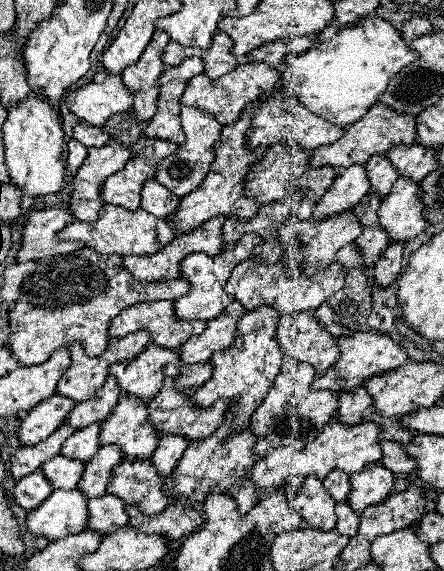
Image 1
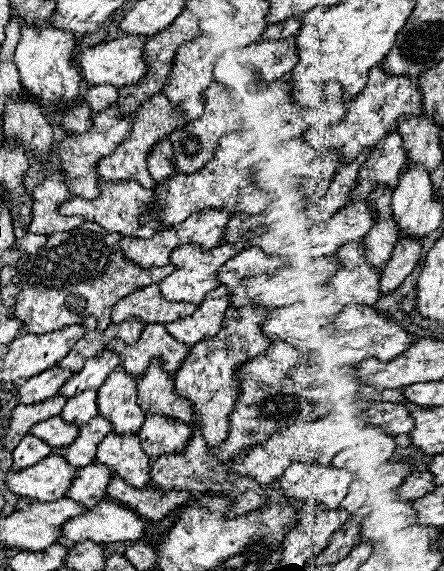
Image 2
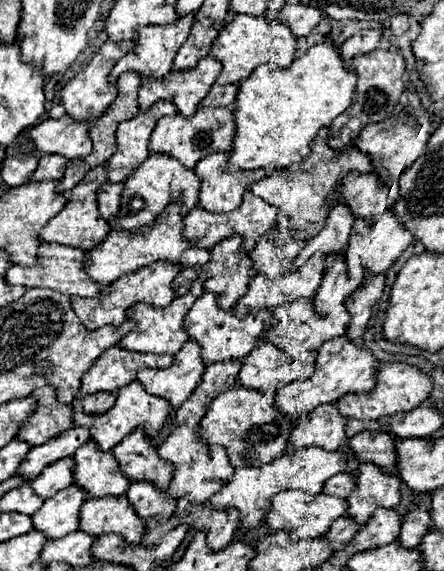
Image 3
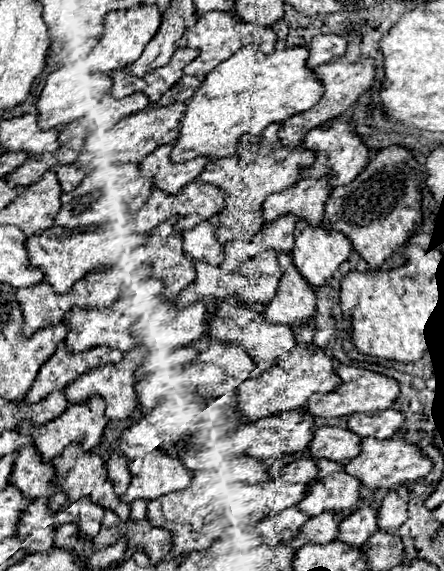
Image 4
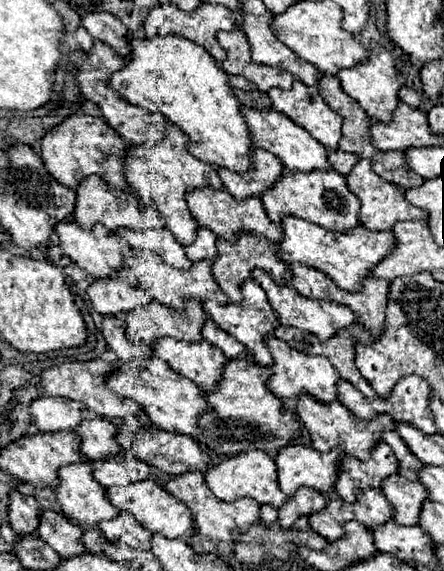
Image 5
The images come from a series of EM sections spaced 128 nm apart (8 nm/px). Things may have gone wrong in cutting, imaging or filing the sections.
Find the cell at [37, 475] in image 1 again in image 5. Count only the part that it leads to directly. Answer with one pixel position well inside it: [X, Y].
[443, 523]

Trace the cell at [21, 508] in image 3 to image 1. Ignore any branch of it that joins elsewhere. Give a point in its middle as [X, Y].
[62, 473]

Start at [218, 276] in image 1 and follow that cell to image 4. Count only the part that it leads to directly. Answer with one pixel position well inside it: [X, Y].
[111, 327]

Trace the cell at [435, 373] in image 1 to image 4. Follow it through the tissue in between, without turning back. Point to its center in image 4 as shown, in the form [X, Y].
[362, 392]

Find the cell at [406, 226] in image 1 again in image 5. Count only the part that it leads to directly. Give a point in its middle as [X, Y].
[99, 252]

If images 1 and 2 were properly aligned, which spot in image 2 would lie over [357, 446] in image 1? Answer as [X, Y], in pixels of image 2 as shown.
[367, 409]

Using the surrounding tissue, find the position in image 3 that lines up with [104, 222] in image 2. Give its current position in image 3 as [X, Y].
[70, 278]

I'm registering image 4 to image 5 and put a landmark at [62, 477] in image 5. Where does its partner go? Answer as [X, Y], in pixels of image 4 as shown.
[342, 484]

